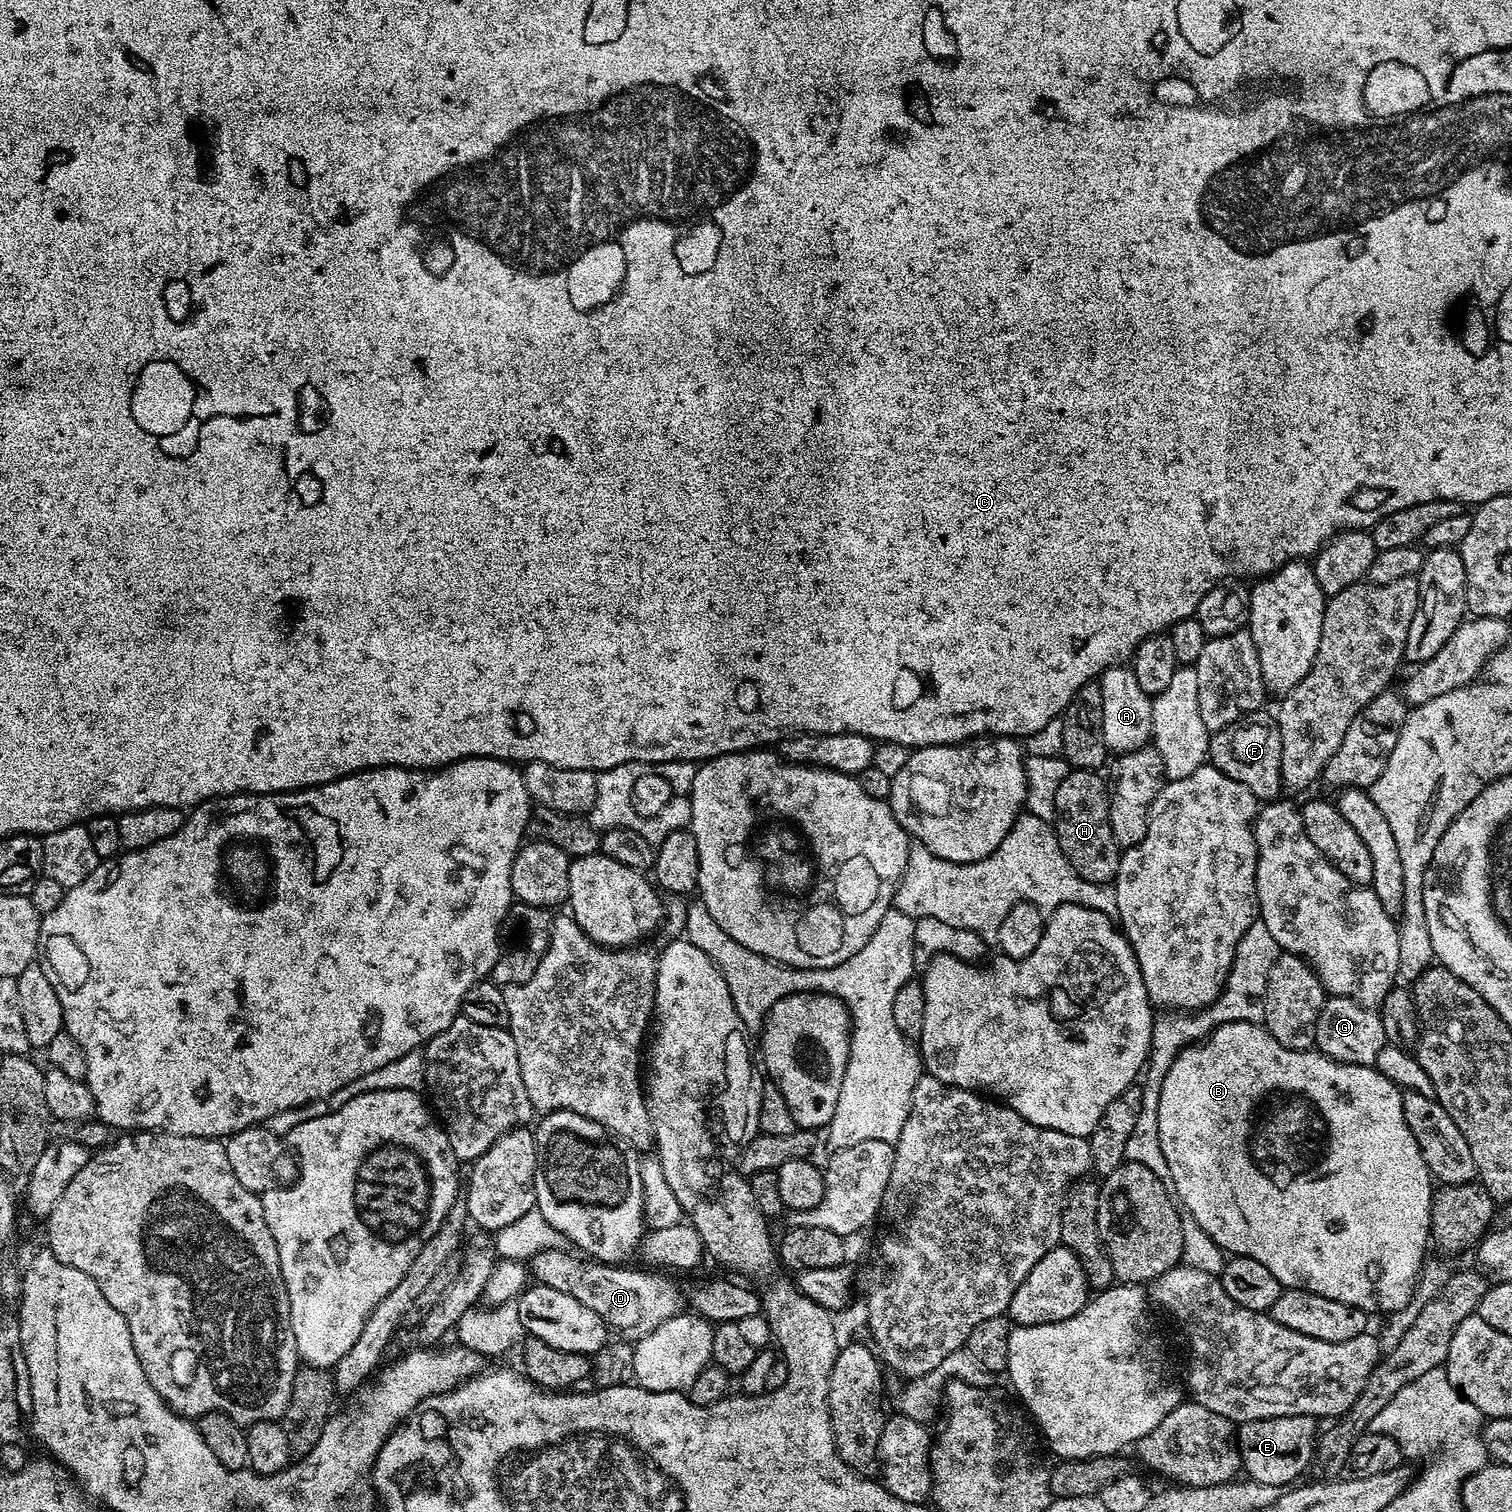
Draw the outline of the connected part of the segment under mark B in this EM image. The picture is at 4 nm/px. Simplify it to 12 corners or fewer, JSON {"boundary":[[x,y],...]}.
{"boundary":[[1226,1022],[1158,1142],[1225,1253],[1412,1300],[1434,1177],[1375,1066]]}

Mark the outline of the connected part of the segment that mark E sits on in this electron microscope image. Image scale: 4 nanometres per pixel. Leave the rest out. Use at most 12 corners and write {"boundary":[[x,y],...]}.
{"boundary":[[1310,1416],[1239,1425],[1247,1479],[1278,1490],[1307,1473]]}

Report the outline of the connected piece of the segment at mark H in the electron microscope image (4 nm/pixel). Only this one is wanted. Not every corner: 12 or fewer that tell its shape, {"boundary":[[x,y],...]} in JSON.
{"boundary":[[1069,771],[1058,798],[1058,846],[1086,882],[1112,884],[1122,849],[1110,788]]}

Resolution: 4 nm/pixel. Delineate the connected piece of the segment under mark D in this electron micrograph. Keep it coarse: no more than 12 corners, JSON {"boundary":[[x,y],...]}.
{"boundary":[[551,1248],[535,1283],[590,1306],[609,1329],[641,1340],[685,1309],[654,1270],[601,1264]]}

